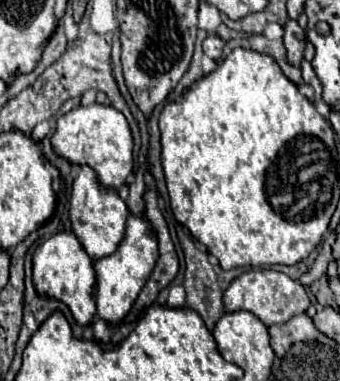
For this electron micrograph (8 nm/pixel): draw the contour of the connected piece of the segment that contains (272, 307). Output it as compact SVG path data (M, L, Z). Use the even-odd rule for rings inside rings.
M272 268L244 272L228 286L228 290L224 294L224 308L228 312L248 310L248 312L256 314L266 326L282 324L282 322L290 320L292 316L306 312L308 306L310 306L310 302L308 302L308 294L306 294L304 286L300 282L292 280L290 276L286 276L284 272L276 272Z

